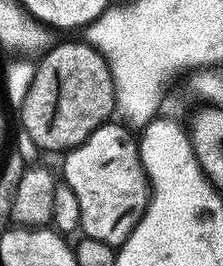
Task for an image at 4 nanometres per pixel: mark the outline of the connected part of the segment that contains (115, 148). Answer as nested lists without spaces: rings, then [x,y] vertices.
[[[109,122],[98,126],[98,130],[94,130],[94,134],[90,134],[90,138],[86,142],[82,142],[77,148],[69,148],[64,160],[64,176],[62,178],[68,182],[69,188],[76,194],[76,204],[80,207],[80,224],[84,227],[83,235],[89,240],[97,240],[103,244],[111,244],[119,246],[126,242],[126,238],[130,238],[130,234],[136,229],[136,224],[144,217],[144,211],[148,209],[148,197],[150,195],[150,185],[148,183],[148,175],[144,172],[144,165],[140,161],[140,149],[138,147],[138,140],[135,135],[131,136],[127,132],[129,129],[123,123],[116,124],[117,122]]]

